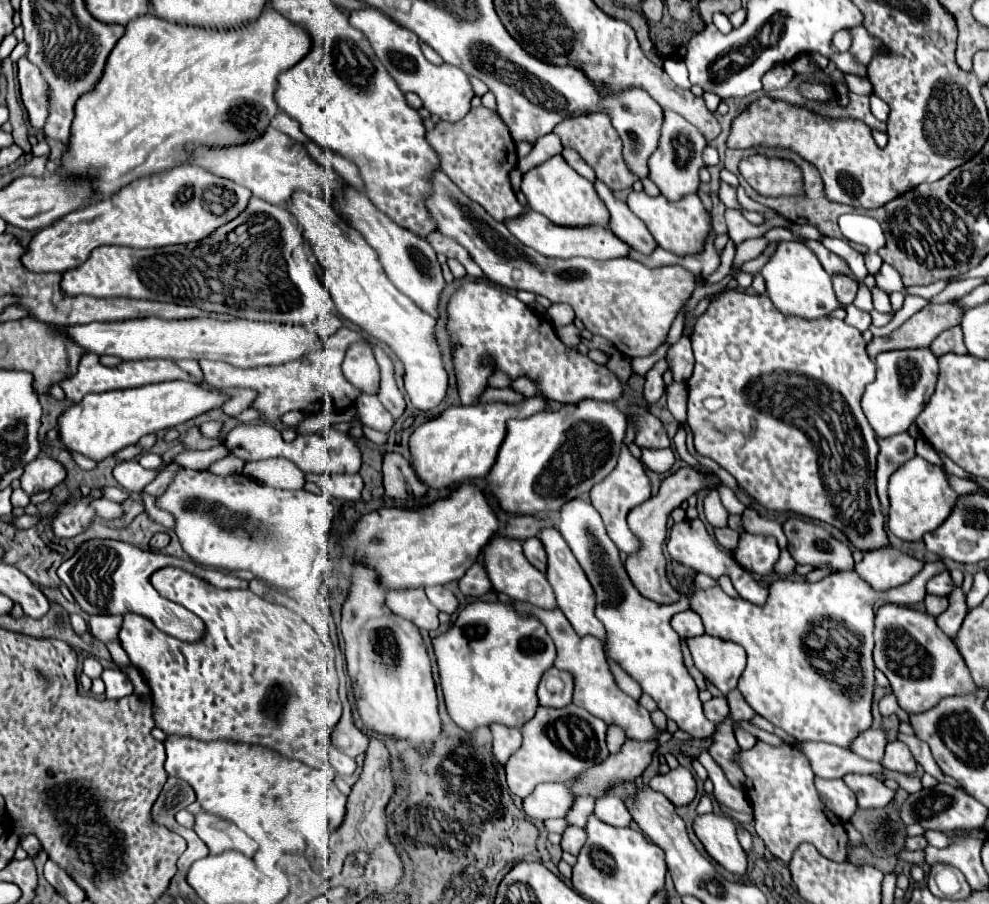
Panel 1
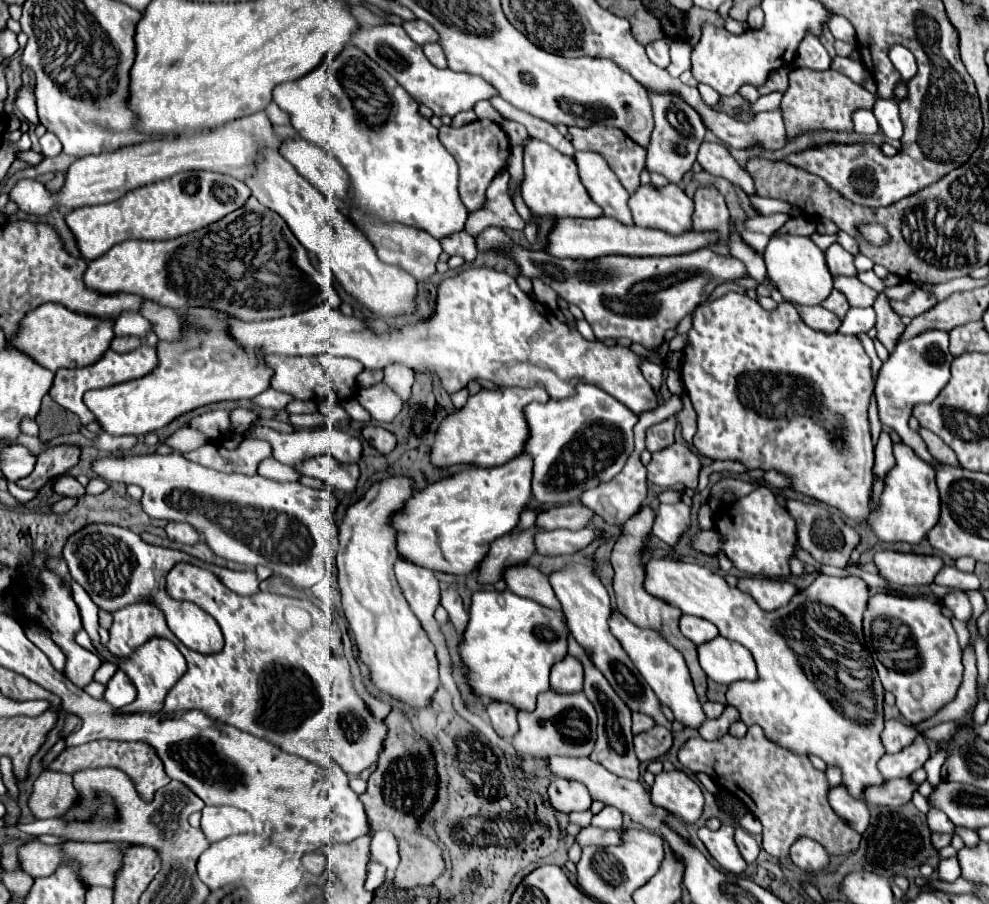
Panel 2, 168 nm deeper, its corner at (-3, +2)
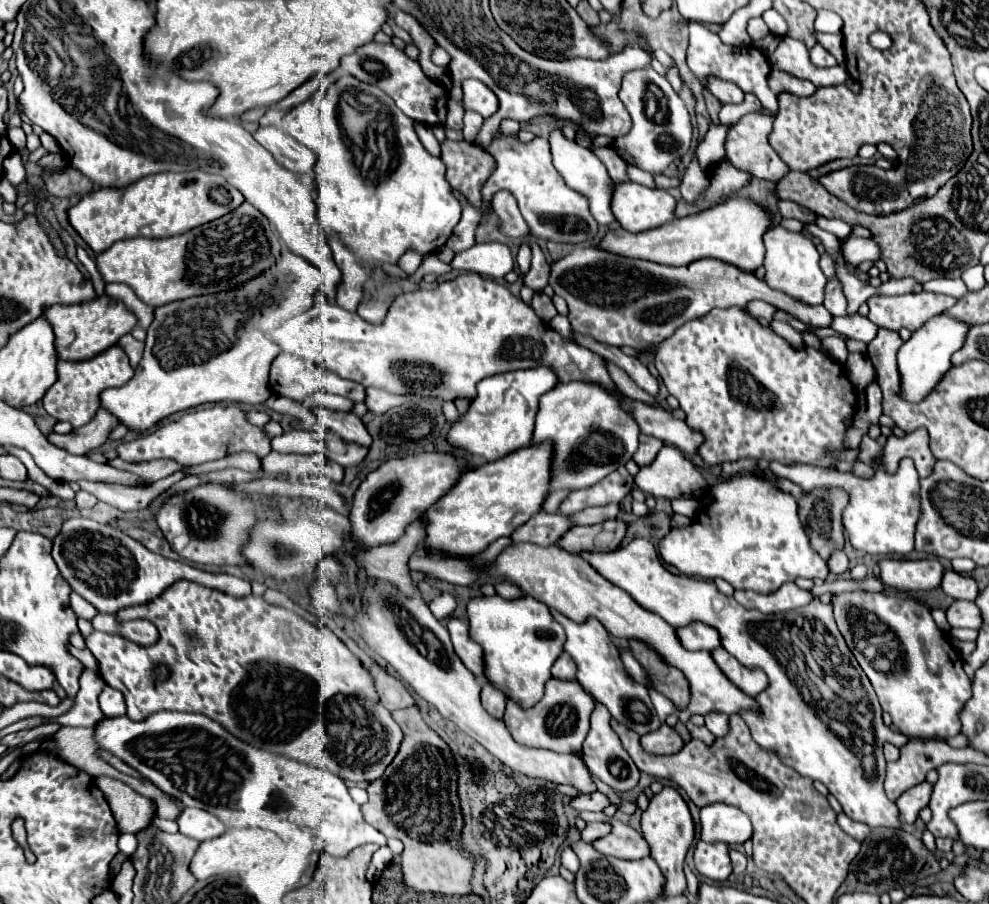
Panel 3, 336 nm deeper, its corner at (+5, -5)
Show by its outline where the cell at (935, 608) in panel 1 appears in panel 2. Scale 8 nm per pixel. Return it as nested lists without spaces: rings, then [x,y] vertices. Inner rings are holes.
[[[950,591],[948,595],[942,597],[942,605],[948,607],[960,621],[968,621],[972,615],[972,605],[964,591]]]

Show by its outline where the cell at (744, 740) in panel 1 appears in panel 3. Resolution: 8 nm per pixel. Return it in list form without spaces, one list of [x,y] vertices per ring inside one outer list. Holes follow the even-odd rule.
[[[708,714],[706,726],[714,732],[714,736],[724,736],[728,732],[728,716],[724,714]]]

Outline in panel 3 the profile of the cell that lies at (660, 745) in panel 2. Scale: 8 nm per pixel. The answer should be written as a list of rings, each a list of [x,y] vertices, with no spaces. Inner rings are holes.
[[[662,724],[658,730],[642,736],[642,746],[646,752],[652,752],[652,754],[676,754],[678,750],[682,750],[684,740],[674,728],[670,728],[668,724]]]

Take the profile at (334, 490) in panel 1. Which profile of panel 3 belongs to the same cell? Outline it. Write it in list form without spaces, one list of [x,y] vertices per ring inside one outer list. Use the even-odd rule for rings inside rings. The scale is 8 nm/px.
[[[270,452],[262,460],[262,468],[272,474],[288,474],[288,478],[306,478],[312,474],[330,476],[334,482],[342,482],[344,468],[340,464],[332,464],[324,454],[280,454]]]

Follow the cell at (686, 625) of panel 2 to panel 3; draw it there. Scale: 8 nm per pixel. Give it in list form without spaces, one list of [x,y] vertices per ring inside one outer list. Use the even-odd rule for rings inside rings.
[[[690,622],[688,626],[678,628],[680,642],[686,650],[716,650],[722,646],[720,634],[716,628],[704,624],[704,622]]]

